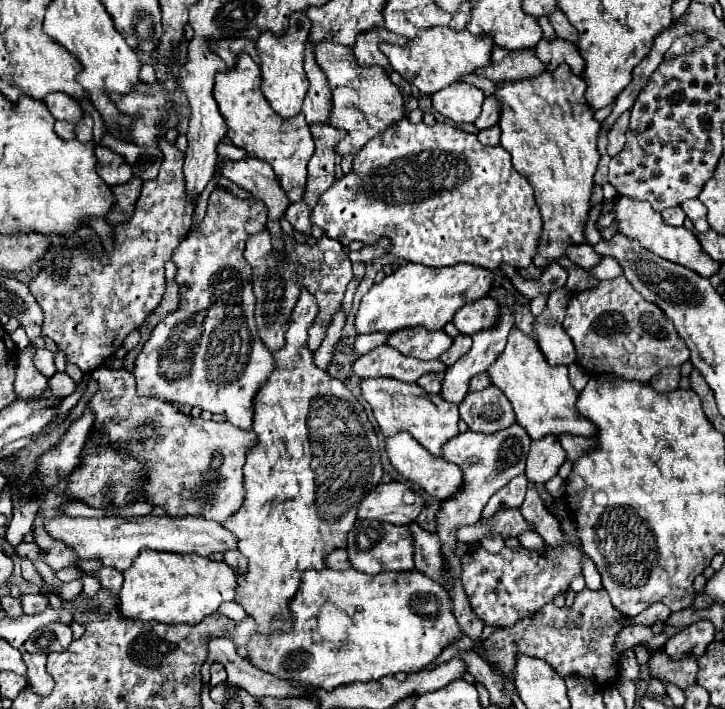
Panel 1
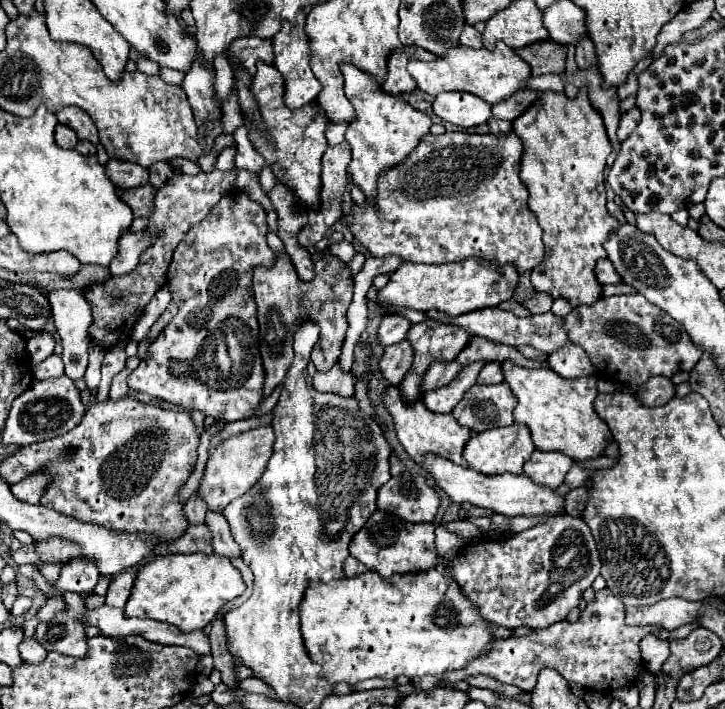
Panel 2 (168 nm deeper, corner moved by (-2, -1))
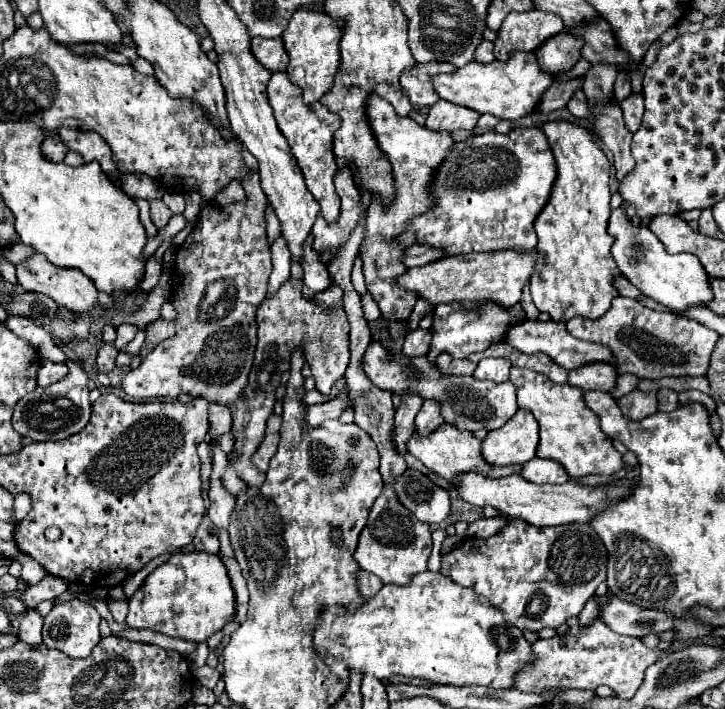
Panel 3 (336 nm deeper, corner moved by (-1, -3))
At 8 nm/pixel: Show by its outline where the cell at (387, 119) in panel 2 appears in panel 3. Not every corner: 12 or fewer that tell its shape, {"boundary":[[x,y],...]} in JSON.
{"boundary":[[379,96],[367,116],[393,164],[395,200],[371,200],[359,256],[385,320],[417,294],[393,236],[433,204],[427,186],[455,140]]}

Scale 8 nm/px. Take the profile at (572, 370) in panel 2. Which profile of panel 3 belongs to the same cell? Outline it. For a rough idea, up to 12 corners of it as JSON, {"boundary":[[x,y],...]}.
{"boundary":[[603,362],[569,372],[569,384],[581,390],[609,392],[617,370]]}

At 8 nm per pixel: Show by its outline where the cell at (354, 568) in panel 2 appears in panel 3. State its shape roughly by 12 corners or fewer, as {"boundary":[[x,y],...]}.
{"boundary":[[365,570],[359,572],[359,590],[363,598],[373,598],[383,582]]}

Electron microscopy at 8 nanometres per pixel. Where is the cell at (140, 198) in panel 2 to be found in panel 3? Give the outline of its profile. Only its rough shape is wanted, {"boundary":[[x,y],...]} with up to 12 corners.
{"boundary":[[161,200],[151,202],[151,222],[165,228],[171,210]]}

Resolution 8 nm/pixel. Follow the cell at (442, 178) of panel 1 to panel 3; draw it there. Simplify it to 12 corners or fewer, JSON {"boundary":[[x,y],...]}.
{"boundary":[[539,128],[483,132],[401,234],[447,256],[537,246],[555,156]]}

